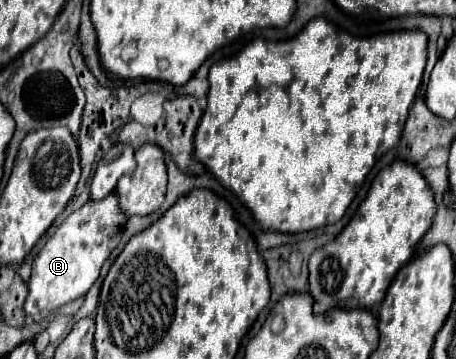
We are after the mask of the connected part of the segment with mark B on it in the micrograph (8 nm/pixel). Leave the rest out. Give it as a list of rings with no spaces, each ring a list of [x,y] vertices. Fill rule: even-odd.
[[[111,192],[103,200],[89,200],[77,212],[73,212],[47,240],[41,252],[33,260],[33,272],[29,280],[29,294],[25,300],[27,316],[33,322],[43,320],[53,310],[63,304],[85,296],[91,284],[97,280],[103,262],[109,258],[111,250],[119,244],[123,228],[127,224],[127,214],[119,206],[119,196]]]

